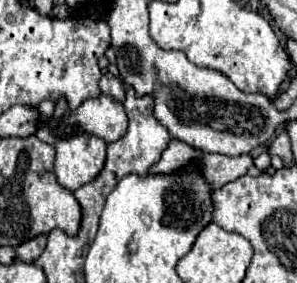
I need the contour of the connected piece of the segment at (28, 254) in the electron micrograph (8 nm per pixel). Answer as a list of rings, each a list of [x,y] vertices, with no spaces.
[[[40,235],[40,237],[34,237],[26,243],[22,243],[20,247],[16,247],[16,255],[24,263],[34,263],[40,257],[40,253],[44,251],[44,247],[46,247],[46,235]]]

